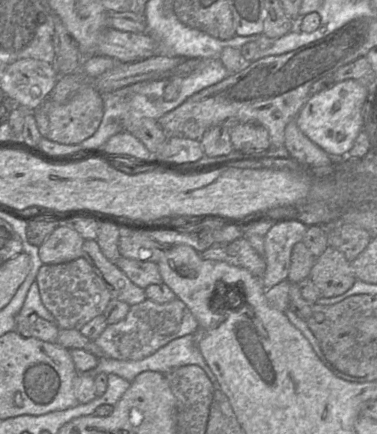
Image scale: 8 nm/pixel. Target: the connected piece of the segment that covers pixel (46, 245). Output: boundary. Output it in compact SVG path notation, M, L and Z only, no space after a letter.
M65 224L59 226L39 246L38 254L43 264L61 264L82 257L85 239Z

